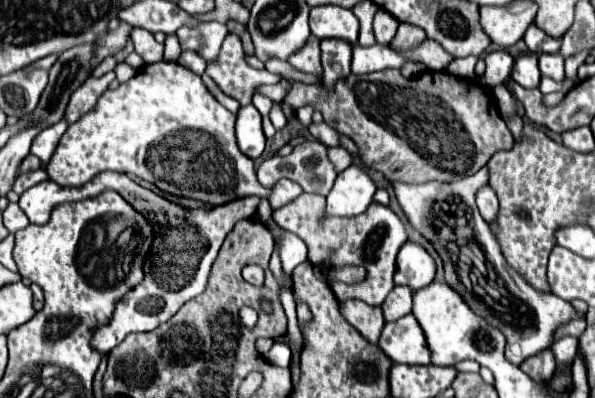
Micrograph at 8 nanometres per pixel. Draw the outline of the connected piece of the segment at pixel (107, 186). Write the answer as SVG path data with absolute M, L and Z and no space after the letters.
M110 171L110 173L100 173L96 179L92 179L84 187L60 189L52 181L42 181L20 195L20 207L28 215L30 223L44 225L50 219L52 209L58 207L60 203L76 203L82 199L92 199L104 191L120 193L126 201L132 203L132 207L136 207L136 211L148 215L148 219L152 219L152 223L156 227L156 239L154 239L152 255L148 257L148 263L144 263L144 283L140 283L140 287L132 289L130 295L126 295L122 299L122 303L116 309L116 315L112 315L110 323L104 327L98 327L96 335L92 337L92 345L100 353L112 351L130 333L142 333L142 331L152 331L152 329L160 327L186 301L200 295L206 289L210 267L224 243L224 237L232 231L232 227L240 219L254 217L258 211L258 205L260 205L260 197L248 197L248 199L236 199L232 203L226 203L224 207L216 207L216 211L204 211L204 209L186 211L186 209L166 201L164 197L140 187L130 177Z

